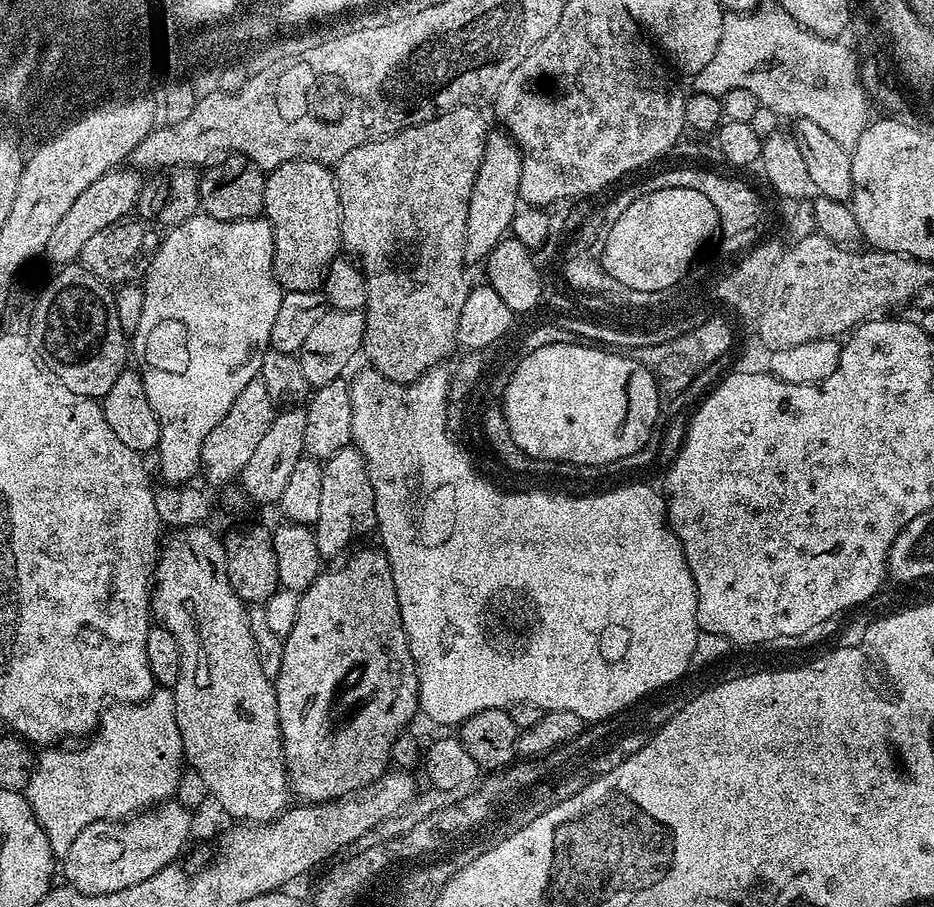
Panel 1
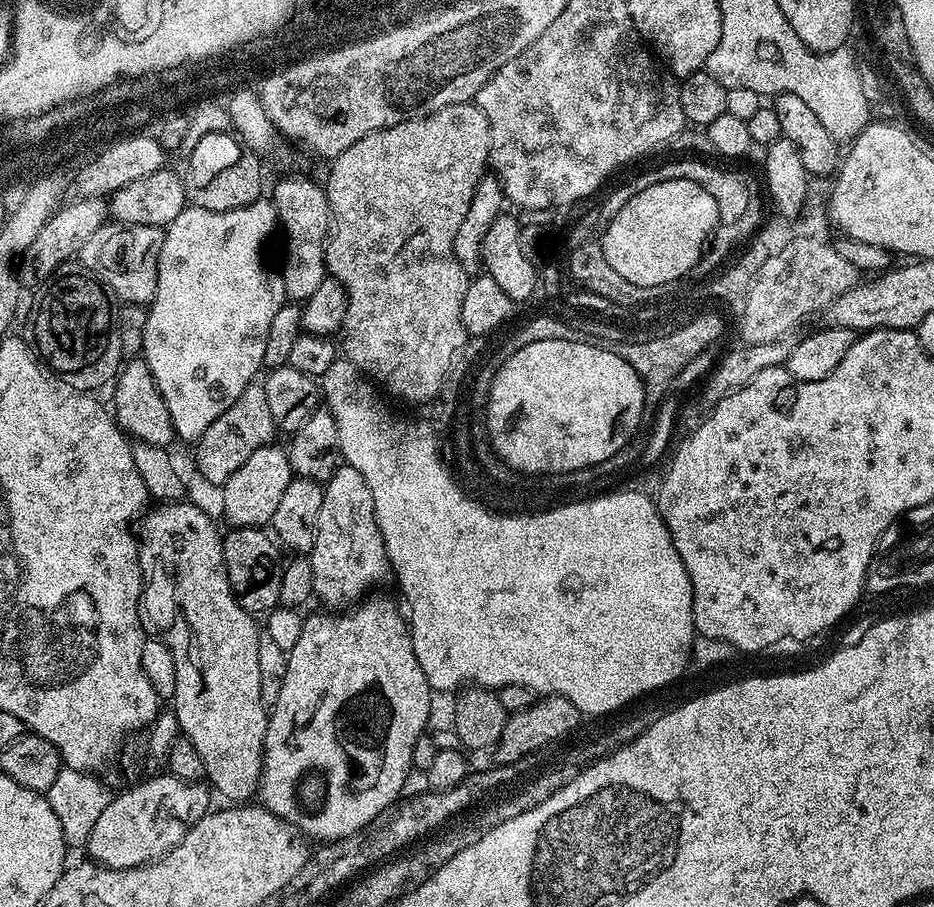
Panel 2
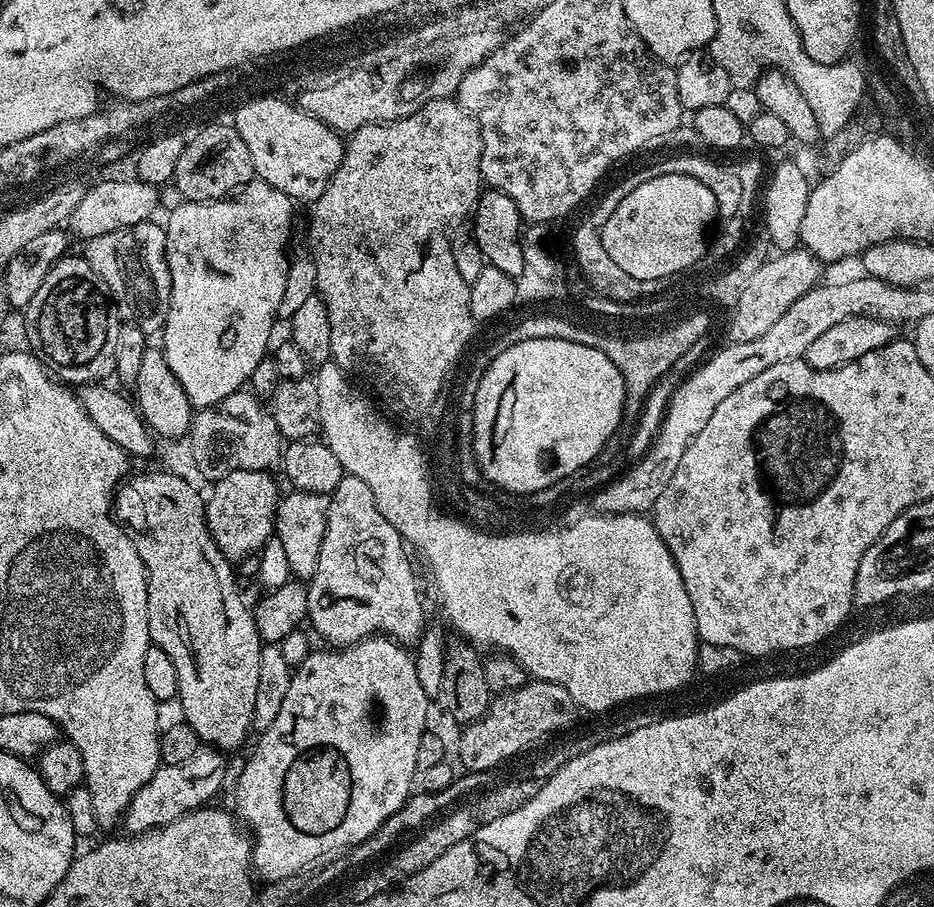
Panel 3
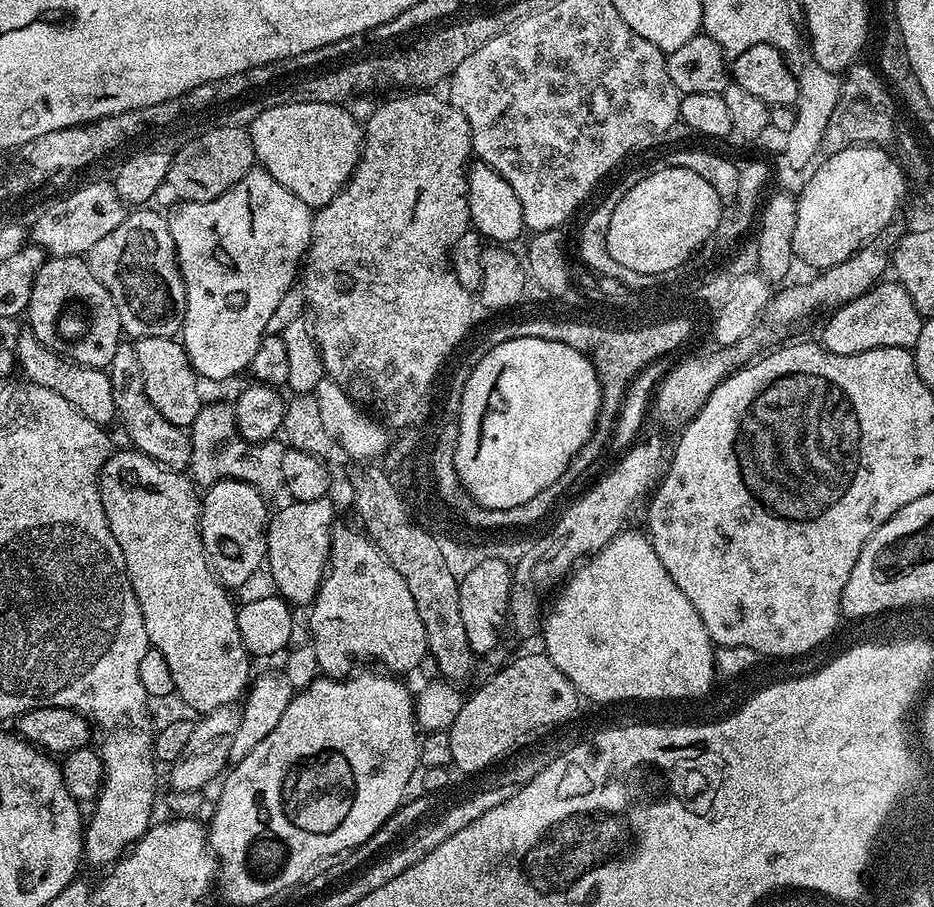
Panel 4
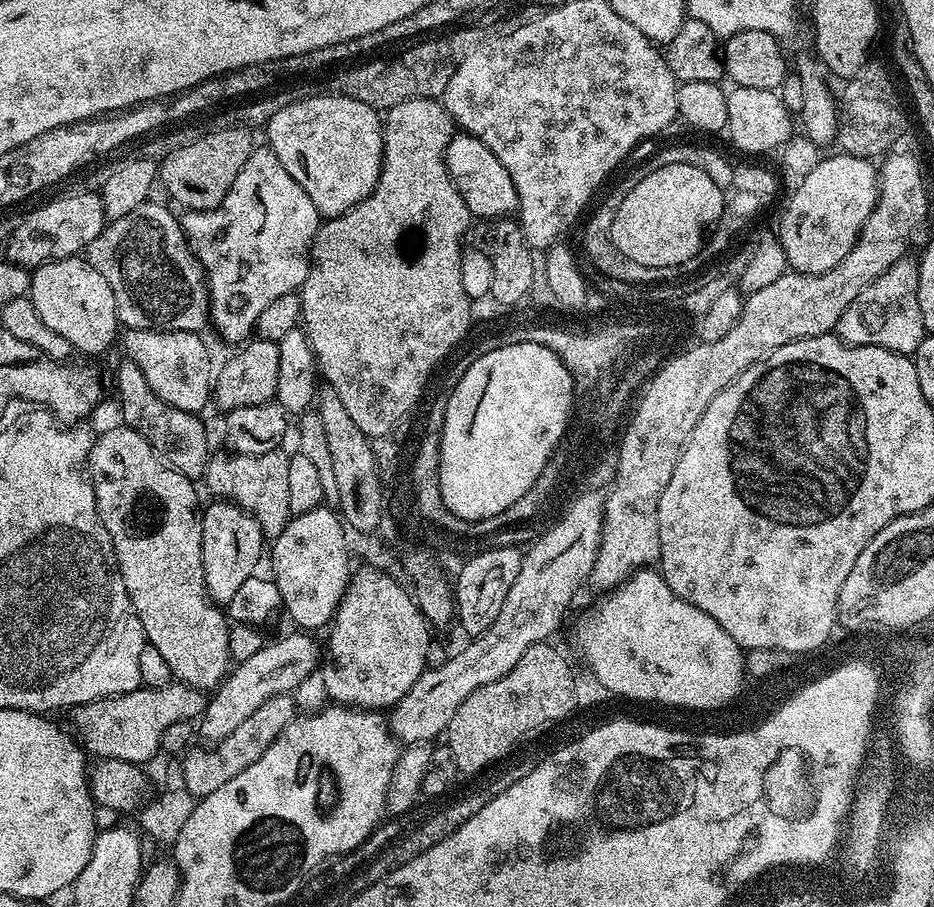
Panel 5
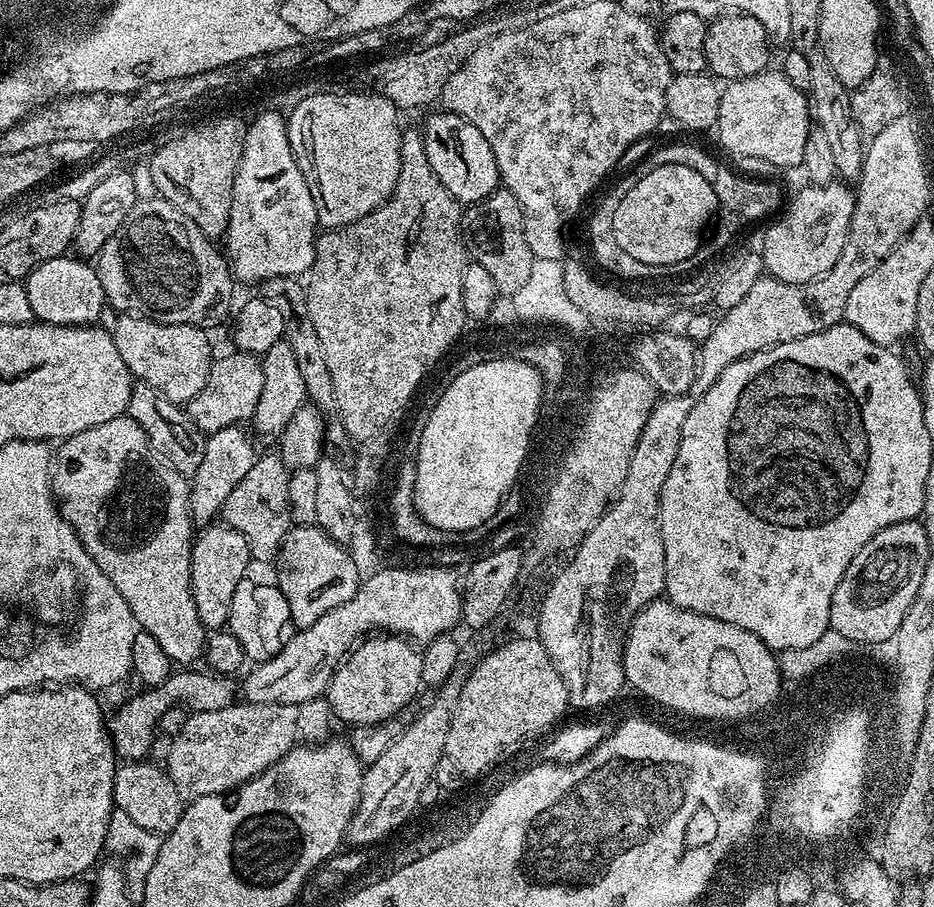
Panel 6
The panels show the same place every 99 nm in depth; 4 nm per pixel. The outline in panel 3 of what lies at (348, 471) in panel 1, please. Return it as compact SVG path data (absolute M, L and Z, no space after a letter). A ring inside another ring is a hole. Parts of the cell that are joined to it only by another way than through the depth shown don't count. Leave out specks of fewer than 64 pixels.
M345 474L336 489L328 496L326 534L322 538L322 550L318 550L318 570L307 581L307 623L321 636L321 641L332 646L357 644L367 636L383 634L397 644L412 646L426 631L424 604L420 601L420 588L416 585L416 572L408 561L406 541L390 526L374 502L374 490L362 482L362 478Z

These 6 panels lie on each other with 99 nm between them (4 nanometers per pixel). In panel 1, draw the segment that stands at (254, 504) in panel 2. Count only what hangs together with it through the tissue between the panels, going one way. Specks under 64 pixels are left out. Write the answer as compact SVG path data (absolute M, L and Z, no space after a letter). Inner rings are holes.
M301 407L281 409L271 423L270 429L266 430L265 437L258 442L253 456L246 462L246 466L240 472L238 482L241 491L251 502L258 504L279 503L282 491L286 490L287 479L294 470L295 463L303 459L304 431L306 429L306 411Z

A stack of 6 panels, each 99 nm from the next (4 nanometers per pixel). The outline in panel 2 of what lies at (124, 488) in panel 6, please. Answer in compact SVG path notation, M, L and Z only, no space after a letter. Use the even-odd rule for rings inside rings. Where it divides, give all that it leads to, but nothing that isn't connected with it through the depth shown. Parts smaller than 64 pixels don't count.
M160 502L152 507L143 513L142 519L139 521L139 524L141 523L140 532L138 528L140 570L144 579L140 602L140 625L144 627L144 631L149 637L161 640L170 650L170 654L174 654L174 670L178 670L178 686L172 696L171 703L174 705L176 714L176 727L182 733L183 739L188 740L190 746L194 746L194 750L198 750L198 755L201 756L204 763L207 783L215 791L217 788L228 799L225 801L248 802L251 801L248 800L251 796L253 799L257 795L260 786L260 771L264 765L264 739L270 715L260 693L260 679L258 678L258 642L262 632L259 627L256 629L255 622L257 621L252 613L247 612L239 605L231 590L230 582L227 580L226 566L223 562L222 532L216 529L217 521L204 514L198 506L189 502Z

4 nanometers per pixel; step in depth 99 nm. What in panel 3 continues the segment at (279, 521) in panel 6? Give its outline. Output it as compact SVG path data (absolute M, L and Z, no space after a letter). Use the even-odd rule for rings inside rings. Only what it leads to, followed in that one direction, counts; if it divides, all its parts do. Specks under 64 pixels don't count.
M241 390L222 398L209 408L199 409L192 418L194 459L209 482L222 479L232 471L264 471L281 463L282 437L271 411L251 390Z

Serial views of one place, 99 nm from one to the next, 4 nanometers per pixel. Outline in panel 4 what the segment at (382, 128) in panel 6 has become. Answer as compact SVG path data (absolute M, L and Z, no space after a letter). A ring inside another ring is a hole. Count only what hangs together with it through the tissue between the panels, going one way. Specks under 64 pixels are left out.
M294 102L286 105L261 107L251 127L247 129L252 140L256 164L269 172L290 194L298 194L308 207L319 210L326 206L343 190L360 161L360 150L364 147L364 130L361 121L356 121L347 112L344 104L327 104L326 102Z

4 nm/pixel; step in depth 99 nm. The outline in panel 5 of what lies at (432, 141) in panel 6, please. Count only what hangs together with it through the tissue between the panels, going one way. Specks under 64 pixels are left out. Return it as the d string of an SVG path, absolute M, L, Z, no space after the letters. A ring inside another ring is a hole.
M467 134L453 135L444 151L444 161L458 194L462 194L473 217L495 220L511 217L517 211L518 194L514 190L514 182L510 182L510 174L506 174L506 166L486 150L479 138Z

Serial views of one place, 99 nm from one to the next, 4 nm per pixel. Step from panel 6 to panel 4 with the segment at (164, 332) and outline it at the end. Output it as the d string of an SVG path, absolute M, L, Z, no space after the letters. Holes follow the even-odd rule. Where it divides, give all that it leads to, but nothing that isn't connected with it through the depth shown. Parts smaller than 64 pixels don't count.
M142 336L135 341L138 362L142 365L142 382L146 386L146 398L154 402L158 414L174 426L191 429L194 418L198 418L202 407L200 384L183 343L171 336ZM200 383L200 384L199 384Z

